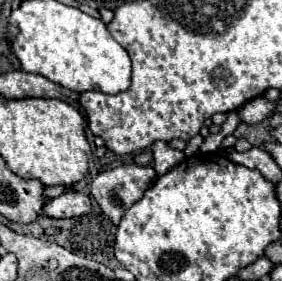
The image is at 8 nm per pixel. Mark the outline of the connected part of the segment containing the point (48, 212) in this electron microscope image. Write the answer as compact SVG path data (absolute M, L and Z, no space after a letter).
M64 192L44 204L42 214L50 218L74 218L90 212L90 198L82 192Z

